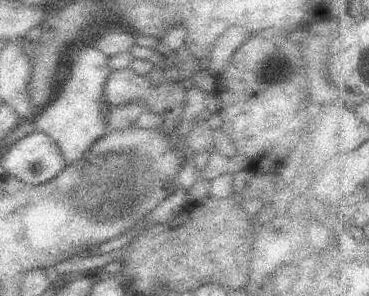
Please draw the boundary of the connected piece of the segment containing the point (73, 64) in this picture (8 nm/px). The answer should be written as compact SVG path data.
M82 43L71 57L68 77L61 84L54 99L33 119L33 127L49 135L59 147L66 164L78 161L106 131L108 105L104 105L102 90L112 69L106 64L107 57L92 43Z

